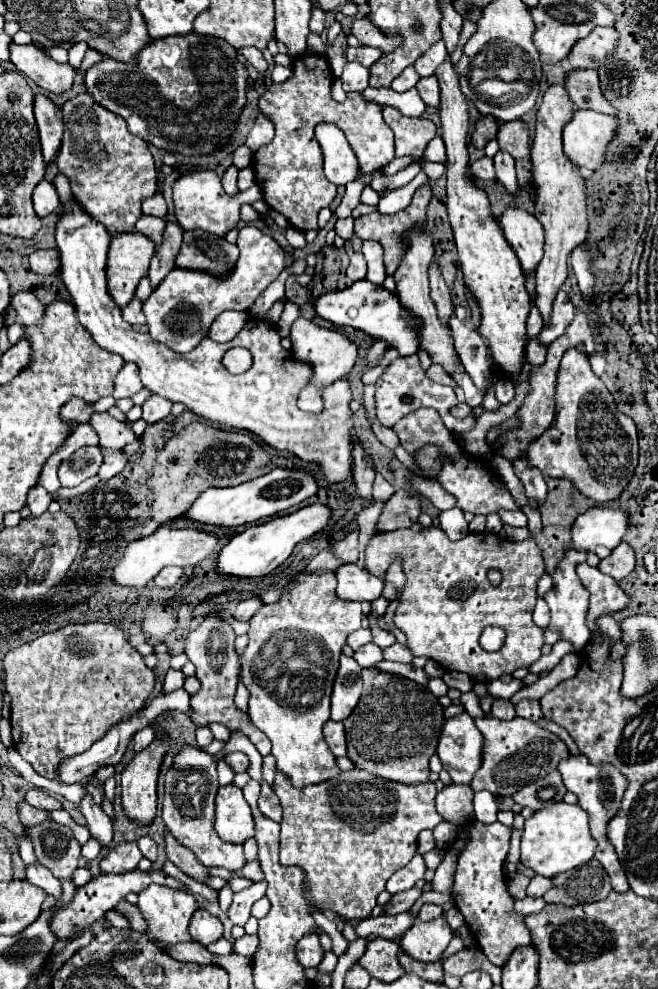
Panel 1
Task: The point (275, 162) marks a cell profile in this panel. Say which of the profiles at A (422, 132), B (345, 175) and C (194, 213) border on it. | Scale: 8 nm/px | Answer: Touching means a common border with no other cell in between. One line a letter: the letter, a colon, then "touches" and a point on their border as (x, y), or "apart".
A: touches (390, 128)
B: touches (322, 151)
C: touches (261, 189)

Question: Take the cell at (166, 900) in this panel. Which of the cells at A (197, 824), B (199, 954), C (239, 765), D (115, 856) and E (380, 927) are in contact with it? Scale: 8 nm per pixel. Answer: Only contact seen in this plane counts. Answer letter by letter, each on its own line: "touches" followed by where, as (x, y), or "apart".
A: apart
B: touches (178, 943)
C: apart
D: apart
E: apart

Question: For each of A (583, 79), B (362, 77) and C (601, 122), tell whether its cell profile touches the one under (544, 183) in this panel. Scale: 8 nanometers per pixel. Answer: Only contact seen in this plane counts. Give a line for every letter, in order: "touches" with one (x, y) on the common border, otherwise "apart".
A: touches (569, 97)
B: apart
C: touches (562, 141)

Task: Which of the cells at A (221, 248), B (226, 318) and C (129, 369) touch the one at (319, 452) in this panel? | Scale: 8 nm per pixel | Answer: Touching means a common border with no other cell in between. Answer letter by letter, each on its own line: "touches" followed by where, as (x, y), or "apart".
A: apart
B: touches (232, 337)
C: touches (138, 372)

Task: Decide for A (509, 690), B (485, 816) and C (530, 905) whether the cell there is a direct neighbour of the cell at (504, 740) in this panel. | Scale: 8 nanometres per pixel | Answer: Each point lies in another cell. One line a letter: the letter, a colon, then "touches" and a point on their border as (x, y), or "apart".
A: apart
B: touches (487, 791)
C: apart

